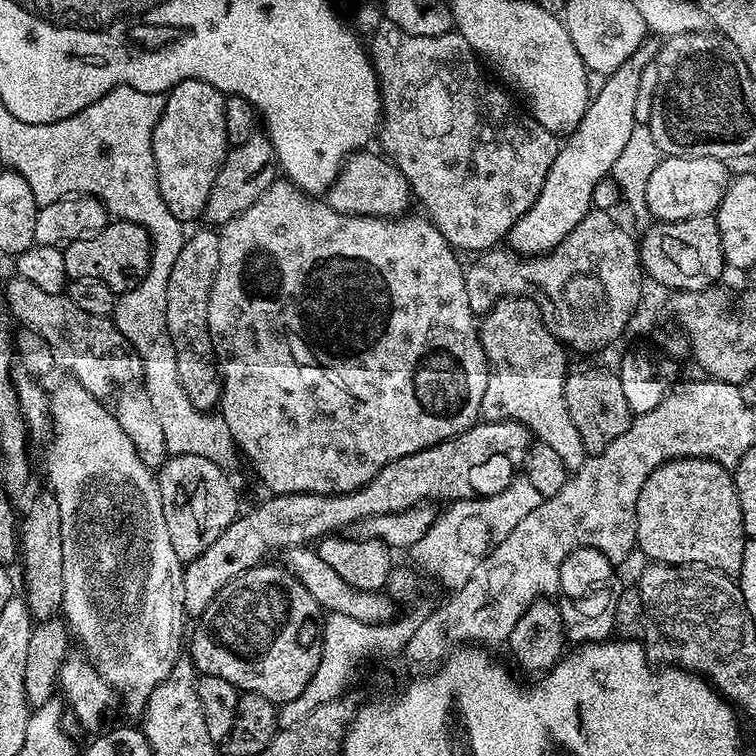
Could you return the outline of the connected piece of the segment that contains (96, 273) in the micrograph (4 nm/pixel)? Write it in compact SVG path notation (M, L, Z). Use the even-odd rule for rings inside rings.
M113 219L93 236L70 242L64 248L66 274L69 280L78 278L98 278L106 282L110 290L117 294L129 292L138 286L140 279L148 273L152 257L152 241L148 231L134 222Z

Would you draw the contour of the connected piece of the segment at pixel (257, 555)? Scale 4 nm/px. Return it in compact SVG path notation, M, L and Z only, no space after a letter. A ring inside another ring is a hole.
M513 420L477 422L473 428L467 428L454 438L382 466L370 483L353 492L341 496L273 495L268 498L272 500L262 501L253 512L237 515L236 521L213 544L206 546L198 558L184 564L184 611L189 617L199 618L230 581L256 567L267 557L264 555L275 548L308 546L339 533L339 528L359 525L361 520L371 516L418 508L432 502L428 500L453 502L498 494L506 490L525 467L529 449L530 433L526 426Z

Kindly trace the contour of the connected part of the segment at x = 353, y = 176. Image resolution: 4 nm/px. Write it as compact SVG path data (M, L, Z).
M357 150L345 159L338 178L328 188L326 203L336 212L347 216L403 216L409 211L408 203L414 200L412 188L396 164L379 151L372 151Z

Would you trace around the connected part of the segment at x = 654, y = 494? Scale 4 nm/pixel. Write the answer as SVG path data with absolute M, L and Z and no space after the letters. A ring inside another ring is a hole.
M682 458L671 460L642 482L636 507L636 548L657 564L678 564L713 568L736 578L742 570L744 553L744 523L742 506L738 502L738 490L733 473L720 464L706 458Z

